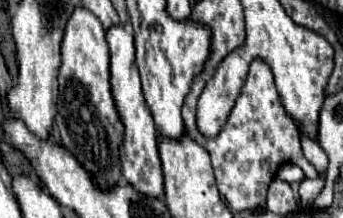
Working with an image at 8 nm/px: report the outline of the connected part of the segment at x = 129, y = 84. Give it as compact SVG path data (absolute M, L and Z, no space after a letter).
M118 24L106 30L106 40L110 44L110 74L112 74L112 94L116 100L116 108L126 126L124 144L122 144L122 176L134 190L146 194L150 198L164 198L164 176L158 154L158 138L154 130L154 120L150 118L150 110L146 110L146 102L142 102L142 86L138 86L138 68L134 62L134 36L132 32Z

